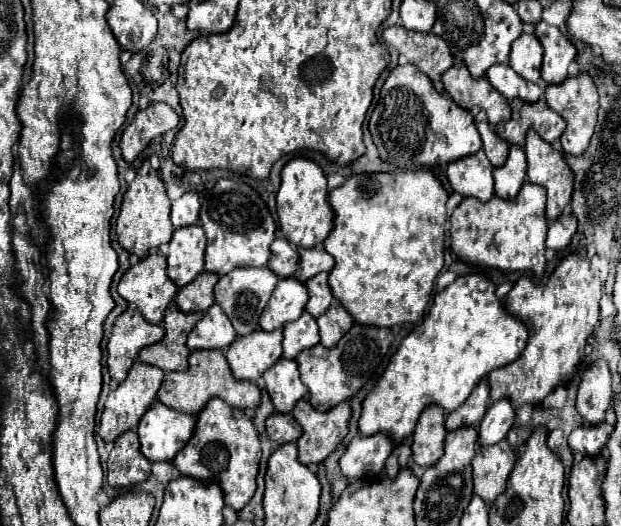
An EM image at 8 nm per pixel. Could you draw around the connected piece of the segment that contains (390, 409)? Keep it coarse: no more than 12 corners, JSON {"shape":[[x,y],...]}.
{"shape":[[487,275],[457,277],[363,399],[345,479],[381,473],[427,405],[523,353]]}

